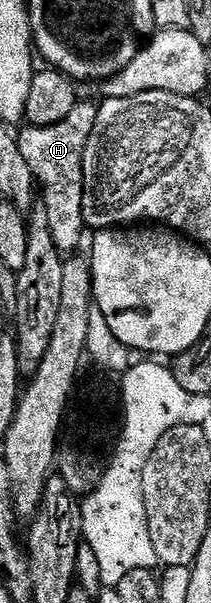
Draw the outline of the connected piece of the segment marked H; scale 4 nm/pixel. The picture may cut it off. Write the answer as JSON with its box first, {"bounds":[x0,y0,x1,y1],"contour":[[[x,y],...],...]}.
{"bounds":[18,102,98,254],"contour":[[[79,102],[76,103],[73,110],[69,110],[69,115],[66,118],[61,118],[61,122],[44,128],[27,126],[24,127],[24,132],[18,133],[21,154],[25,158],[25,162],[29,162],[29,170],[35,175],[41,192],[43,188],[43,208],[47,211],[44,213],[49,222],[51,237],[59,247],[60,253],[63,254],[74,253],[78,249],[75,247],[83,240],[83,232],[85,233],[83,222],[83,159],[85,158],[87,143],[93,134],[93,126],[97,122],[98,113],[98,107],[94,103],[91,105]]]}

